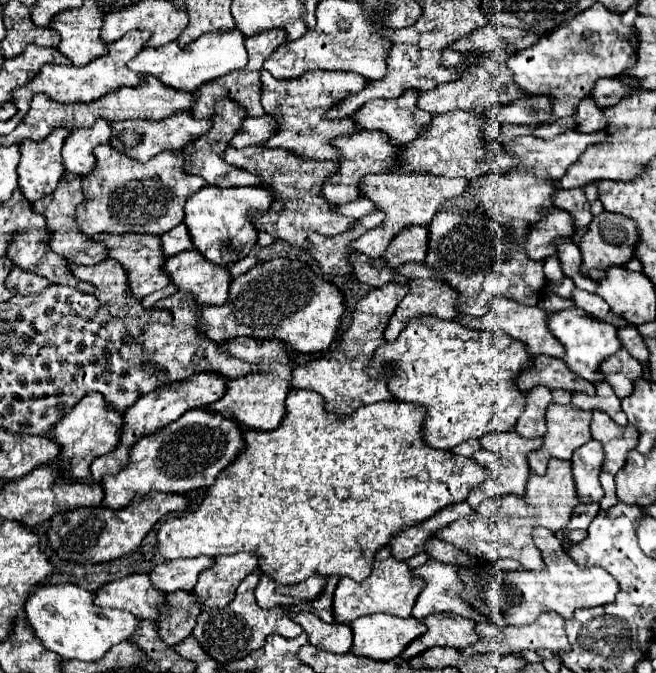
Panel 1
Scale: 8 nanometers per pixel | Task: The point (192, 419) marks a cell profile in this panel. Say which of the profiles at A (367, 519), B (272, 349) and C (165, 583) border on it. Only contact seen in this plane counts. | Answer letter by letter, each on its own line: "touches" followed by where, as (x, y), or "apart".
A: touches (230, 461)
B: touches (224, 416)
C: apart

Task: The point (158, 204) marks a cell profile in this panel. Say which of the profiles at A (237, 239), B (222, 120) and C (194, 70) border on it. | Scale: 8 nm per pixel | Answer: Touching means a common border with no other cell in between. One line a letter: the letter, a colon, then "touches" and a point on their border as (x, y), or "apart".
A: touches (187, 200)
B: touches (191, 173)
C: apart

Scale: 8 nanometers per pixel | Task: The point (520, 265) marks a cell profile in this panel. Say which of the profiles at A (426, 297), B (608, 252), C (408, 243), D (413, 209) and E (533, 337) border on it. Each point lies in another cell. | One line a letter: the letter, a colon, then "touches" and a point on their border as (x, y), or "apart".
A: touches (445, 283)
B: apart
C: touches (427, 244)
D: touches (432, 219)
E: touches (491, 300)

